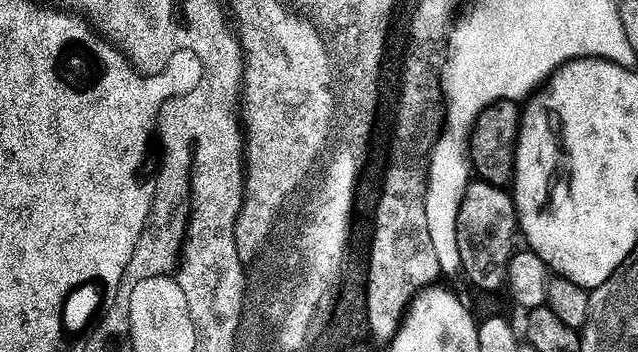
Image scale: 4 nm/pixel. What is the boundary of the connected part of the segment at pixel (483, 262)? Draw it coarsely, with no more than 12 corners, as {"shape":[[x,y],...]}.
{"shape":[[474,178],[456,214],[458,267],[494,292],[519,235],[507,189]]}

